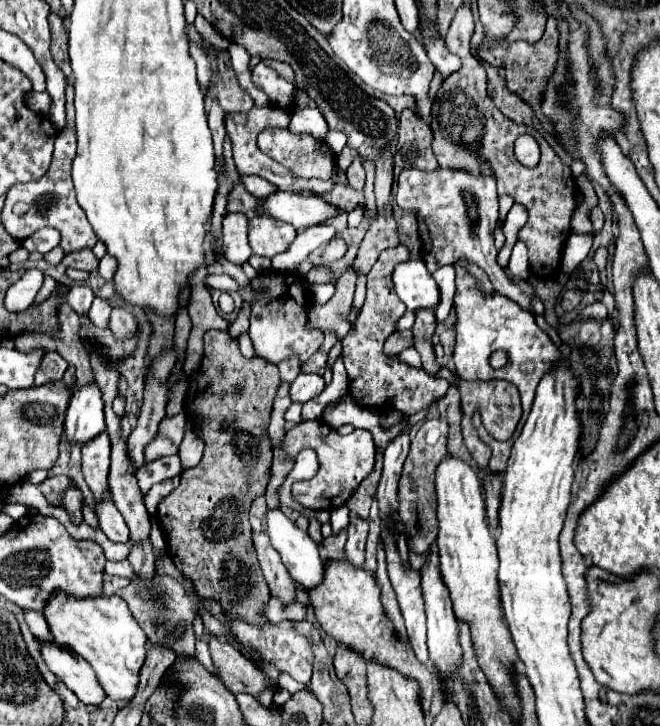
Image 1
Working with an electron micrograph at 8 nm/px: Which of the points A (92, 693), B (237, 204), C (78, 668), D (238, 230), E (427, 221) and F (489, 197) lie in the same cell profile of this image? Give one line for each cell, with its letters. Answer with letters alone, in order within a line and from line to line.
A C
B
D
E F

